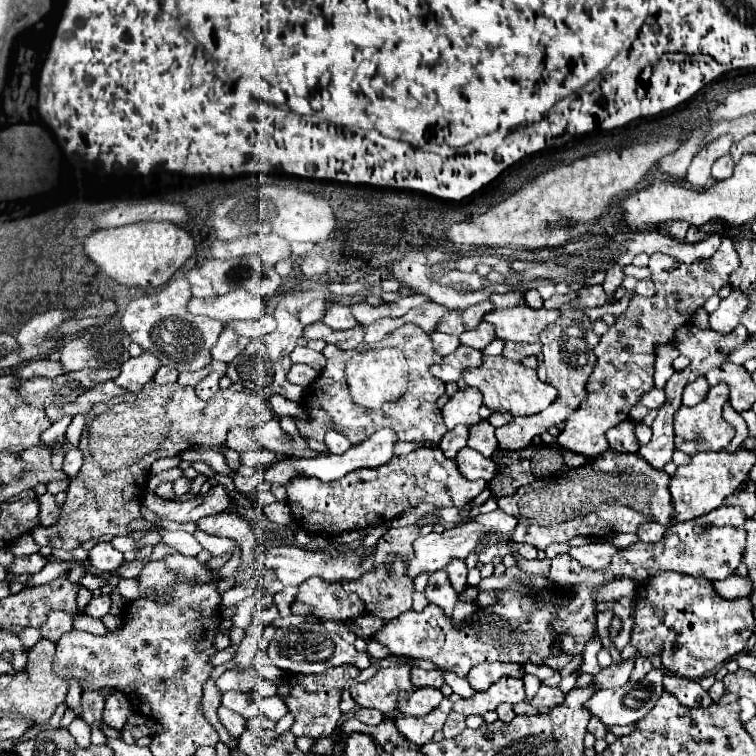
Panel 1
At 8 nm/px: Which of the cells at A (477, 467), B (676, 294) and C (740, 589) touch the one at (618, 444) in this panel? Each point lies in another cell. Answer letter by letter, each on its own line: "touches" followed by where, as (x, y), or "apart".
A: apart
B: touches (610, 428)
C: apart

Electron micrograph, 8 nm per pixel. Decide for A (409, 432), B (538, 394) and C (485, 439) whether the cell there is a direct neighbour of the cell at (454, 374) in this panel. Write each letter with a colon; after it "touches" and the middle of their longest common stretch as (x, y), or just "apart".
A: touches (432, 373)
B: touches (474, 367)
C: apart

